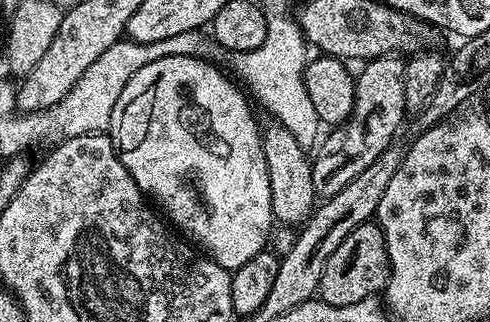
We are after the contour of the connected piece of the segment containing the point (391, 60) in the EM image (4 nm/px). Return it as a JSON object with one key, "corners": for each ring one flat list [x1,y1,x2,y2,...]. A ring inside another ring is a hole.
{"corners":[[398,55,382,56,366,61,355,76,355,97,353,114,344,124,332,127,331,132,322,137,318,145,320,156,312,159,313,186,316,197,326,198,337,194,344,186,349,186,361,170,373,166,377,158,391,144,396,143,399,127,403,124,403,115,409,112,405,98,403,81,404,61],[323,144,323,145,322,145]]}

